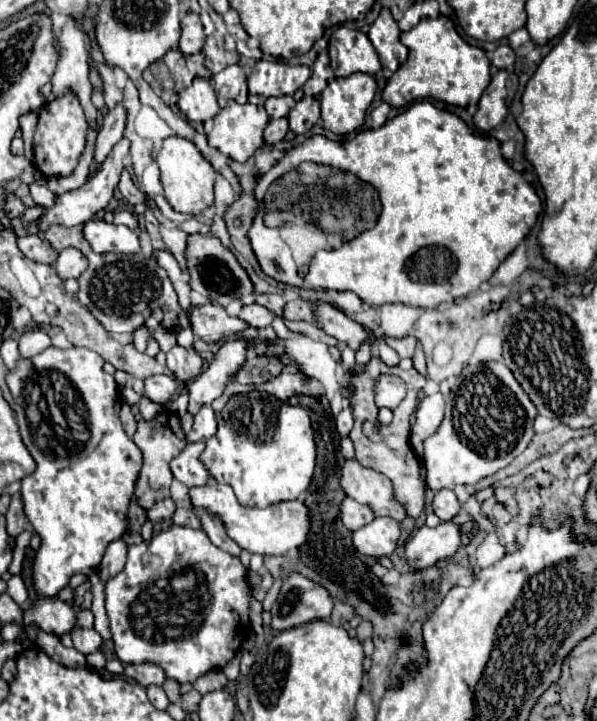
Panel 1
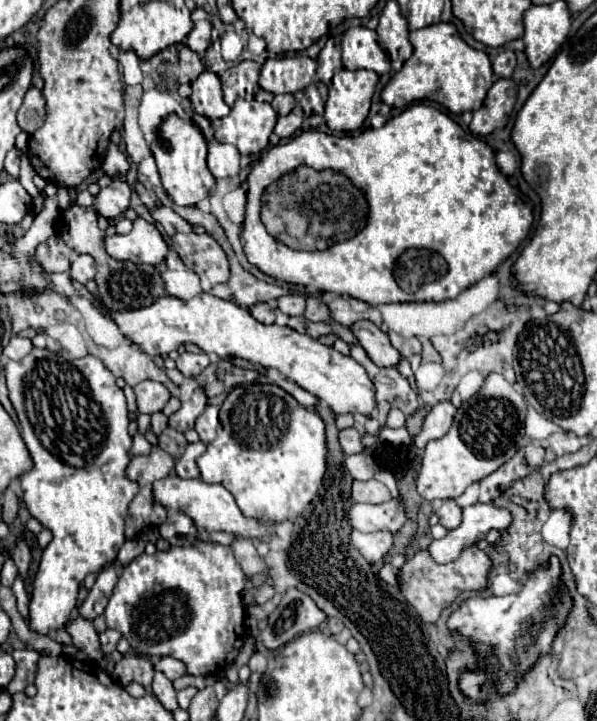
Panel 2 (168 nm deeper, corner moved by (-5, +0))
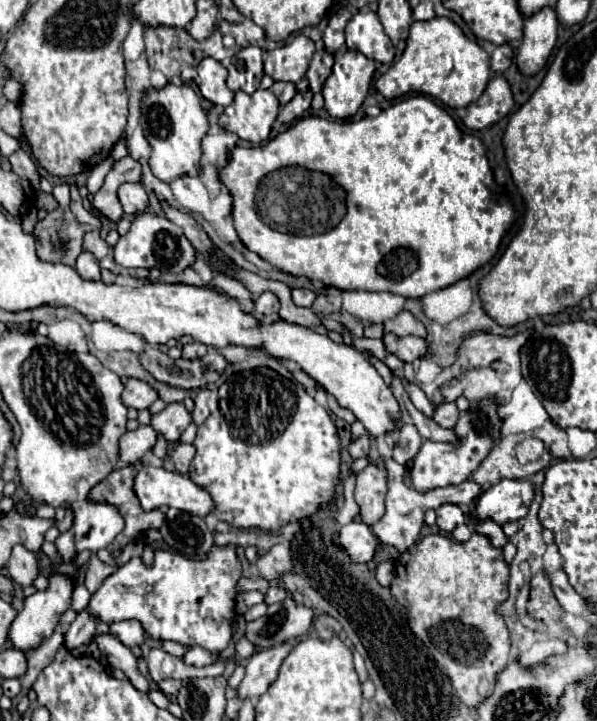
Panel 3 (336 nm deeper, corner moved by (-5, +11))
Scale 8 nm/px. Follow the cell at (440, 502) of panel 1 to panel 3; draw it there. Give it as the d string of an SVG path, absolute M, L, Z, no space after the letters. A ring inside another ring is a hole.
M441 504L437 510L437 526L445 532L451 532L457 524L465 524L467 516L457 504Z

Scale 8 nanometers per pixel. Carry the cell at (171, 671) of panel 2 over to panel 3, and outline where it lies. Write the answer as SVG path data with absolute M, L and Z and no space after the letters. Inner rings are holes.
M197 646L189 648L189 650L185 652L185 656L183 656L183 662L185 662L185 664L197 666L197 668L203 668L203 666L207 666L207 664L213 664L215 660L217 660L217 656L213 656L211 652L207 652L207 650L203 650L203 648L197 648Z

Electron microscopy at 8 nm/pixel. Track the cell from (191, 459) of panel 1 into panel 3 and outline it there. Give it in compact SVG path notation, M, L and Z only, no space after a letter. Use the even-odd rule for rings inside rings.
M181 442L181 444L177 446L177 450L173 452L173 456L171 456L171 458L173 458L173 464L175 464L175 470L177 470L179 474L187 474L193 456L195 456L193 444L183 444L183 442Z

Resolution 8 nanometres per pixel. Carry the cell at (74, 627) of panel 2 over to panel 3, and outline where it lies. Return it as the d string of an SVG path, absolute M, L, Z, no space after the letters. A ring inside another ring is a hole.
M95 634L93 636L93 642L97 644L97 648L101 650L101 654L109 660L109 664L113 668L123 670L123 674L131 680L131 684L137 690L141 690L141 692L147 692L149 690L149 682L147 682L145 676L141 676L137 672L137 660L135 660L135 656L131 654L131 650L127 646L123 646L111 634Z

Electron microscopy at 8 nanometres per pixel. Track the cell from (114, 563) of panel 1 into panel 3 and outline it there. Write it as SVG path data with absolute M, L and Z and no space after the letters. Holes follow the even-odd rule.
M83 608L81 612L77 612L77 618L75 622L69 626L67 634L65 634L65 646L71 650L71 648L77 648L85 642L89 642L95 634L95 616Z

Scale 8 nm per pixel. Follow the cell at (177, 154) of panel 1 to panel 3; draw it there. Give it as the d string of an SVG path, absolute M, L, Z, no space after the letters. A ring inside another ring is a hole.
M167 84L163 90L149 90L141 106L141 126L153 148L149 166L159 180L171 184L177 176L199 176L201 138L207 134L209 124L197 94L189 86Z

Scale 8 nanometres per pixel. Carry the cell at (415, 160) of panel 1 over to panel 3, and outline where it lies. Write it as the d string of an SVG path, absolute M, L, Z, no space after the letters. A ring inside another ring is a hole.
M423 94L407 96L405 100L401 100L401 102L393 104L393 106L389 106L387 110L383 110L377 118L365 116L365 118L361 118L357 122L352 122L349 120L339 121L309 116L309 118L299 120L295 126L291 126L283 134L277 134L273 140L269 140L265 144L251 146L251 148L239 148L237 146L231 152L229 164L221 170L221 180L229 188L229 192L233 196L233 222L235 222L235 230L237 230L239 238L243 240L243 244L251 252L259 254L263 260L275 264L283 272L289 272L293 276L305 276L309 280L321 280L327 286L335 286L339 290L367 290L367 292L383 292L383 290L387 290L387 292L399 294L403 298L421 298L421 296L425 296L429 292L441 290L441 288L445 288L449 284L455 284L461 278L467 278L477 268L485 266L497 254L503 236L509 232L509 226L517 218L515 206L505 196L505 191L496 183L493 172L489 168L487 150L485 150L481 138L461 132L459 126L453 122L453 118L441 106L437 106L429 96ZM285 164L301 164L305 168L313 168L313 170L319 170L319 172L329 172L329 176L333 176L337 180L337 184L341 184L347 190L347 216L341 220L341 224L337 228L333 228L331 232L325 232L325 234L297 236L286 233L282 234L263 223L255 207L254 198L256 191L261 179L265 176L265 172L273 172L281 168L281 166L285 166Z

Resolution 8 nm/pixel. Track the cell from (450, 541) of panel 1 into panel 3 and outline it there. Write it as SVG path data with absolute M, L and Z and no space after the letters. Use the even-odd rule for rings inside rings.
M501 480L477 496L469 510L471 520L493 520L497 524L517 522L529 510L533 500L533 486L529 480Z

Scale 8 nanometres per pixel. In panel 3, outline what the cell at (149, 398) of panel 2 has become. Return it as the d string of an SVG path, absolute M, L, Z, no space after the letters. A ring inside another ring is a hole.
M129 378L129 382L125 384L123 404L125 404L127 408L143 410L143 408L149 408L157 398L159 398L159 394L155 392L155 388L149 386L149 384L143 382L143 380Z

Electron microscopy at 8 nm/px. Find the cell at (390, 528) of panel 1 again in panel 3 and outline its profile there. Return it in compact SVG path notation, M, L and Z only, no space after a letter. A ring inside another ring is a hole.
M355 520L339 528L335 542L349 552L353 562L369 562L379 546L379 540L373 534L373 530L365 522Z

